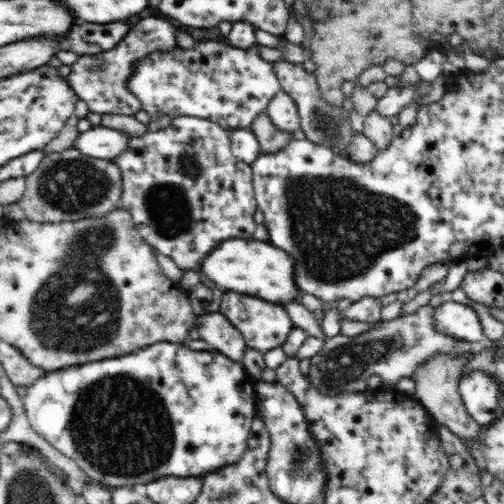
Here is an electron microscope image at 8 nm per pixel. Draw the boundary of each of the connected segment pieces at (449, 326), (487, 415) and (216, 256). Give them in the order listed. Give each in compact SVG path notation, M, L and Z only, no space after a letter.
M447 299L435 308L435 326L442 335L481 345L485 342L482 324L469 305Z
M480 370L470 372L460 379L458 390L472 420L483 426L496 418L500 393L490 373Z
M230 238L220 242L210 254L204 256L200 272L223 291L234 291L240 294L261 298L283 306L292 300L300 300L301 292L294 281L294 264L292 257L266 241L256 239Z

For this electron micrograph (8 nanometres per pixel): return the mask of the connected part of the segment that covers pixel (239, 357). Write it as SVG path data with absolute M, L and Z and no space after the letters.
M219 311L197 316L195 330L208 342L212 351L224 354L230 361L242 364L247 350L243 335Z

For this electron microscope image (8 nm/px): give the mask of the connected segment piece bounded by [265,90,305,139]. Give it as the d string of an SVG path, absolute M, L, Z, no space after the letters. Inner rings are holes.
M281 90L276 94L266 106L265 112L278 129L292 134L295 139L305 138L301 130L298 107L288 93Z

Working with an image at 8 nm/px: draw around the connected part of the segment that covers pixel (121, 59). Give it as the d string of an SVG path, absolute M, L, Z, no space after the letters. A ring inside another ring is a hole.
M152 13L152 18L144 18L134 24L124 40L120 40L114 48L98 54L79 56L70 65L71 72L67 76L68 84L76 93L79 100L84 100L88 108L96 114L126 114L132 116L141 110L141 103L127 89L127 82L139 58L154 51L166 52L178 47L175 41L176 33L183 27L168 17Z

